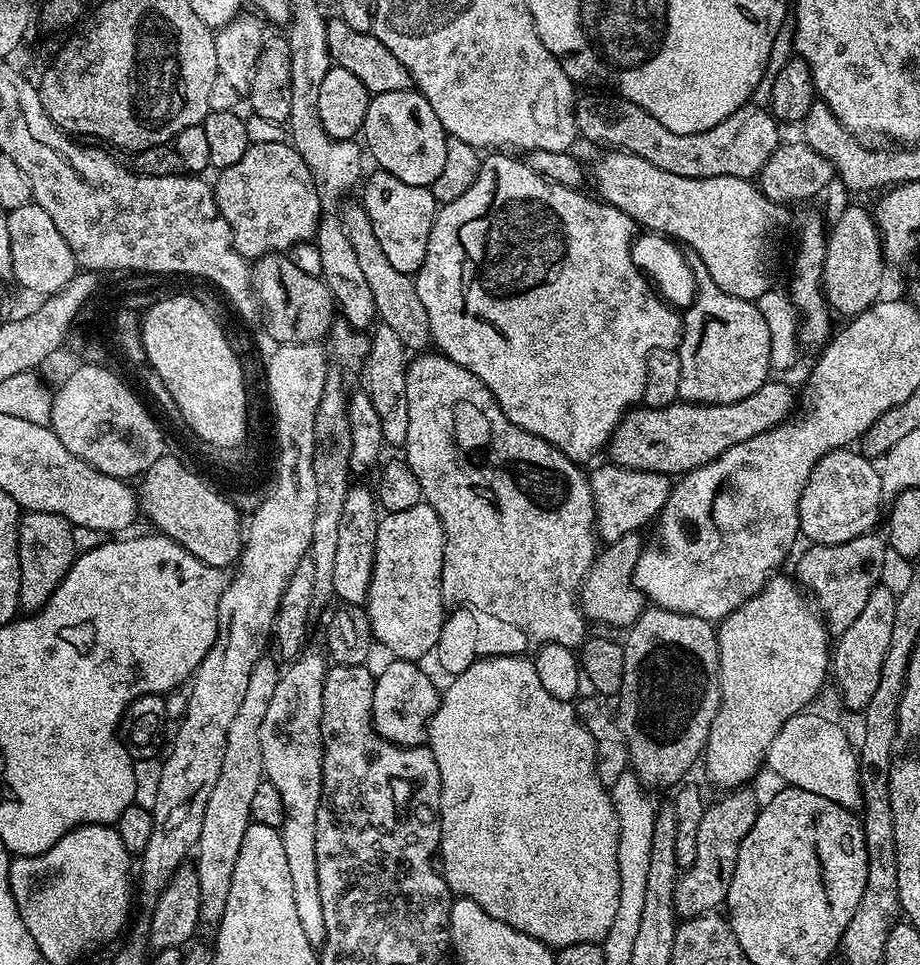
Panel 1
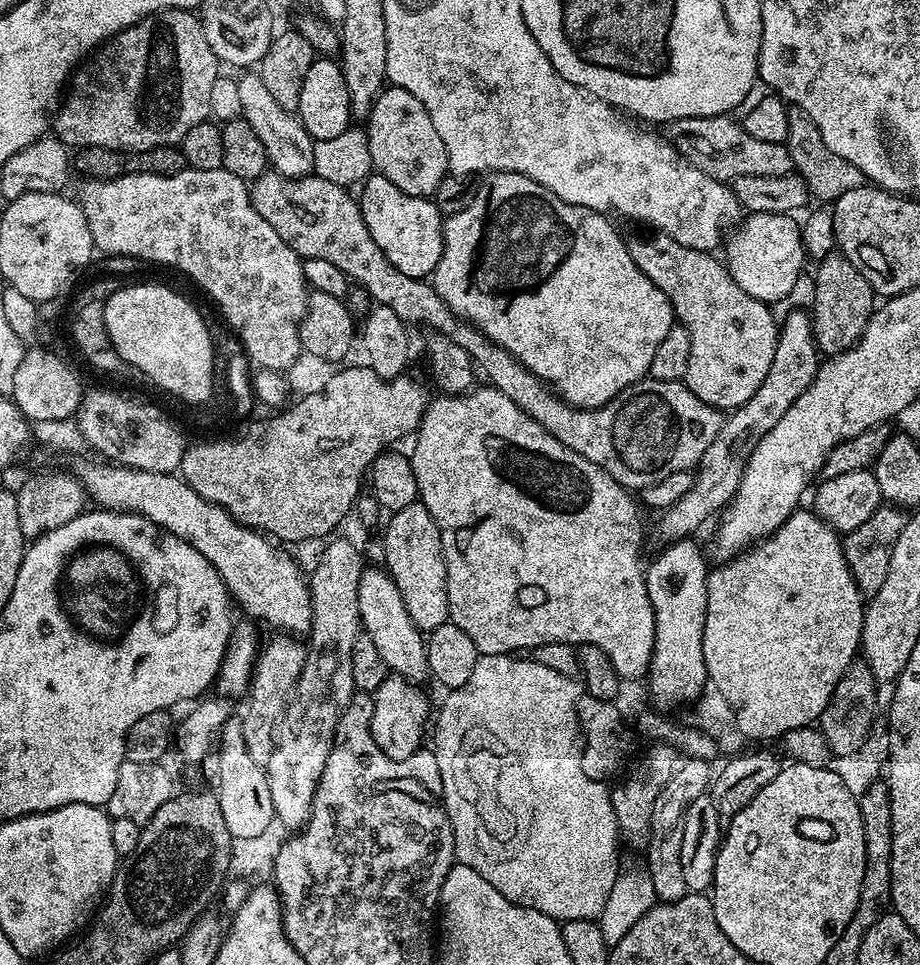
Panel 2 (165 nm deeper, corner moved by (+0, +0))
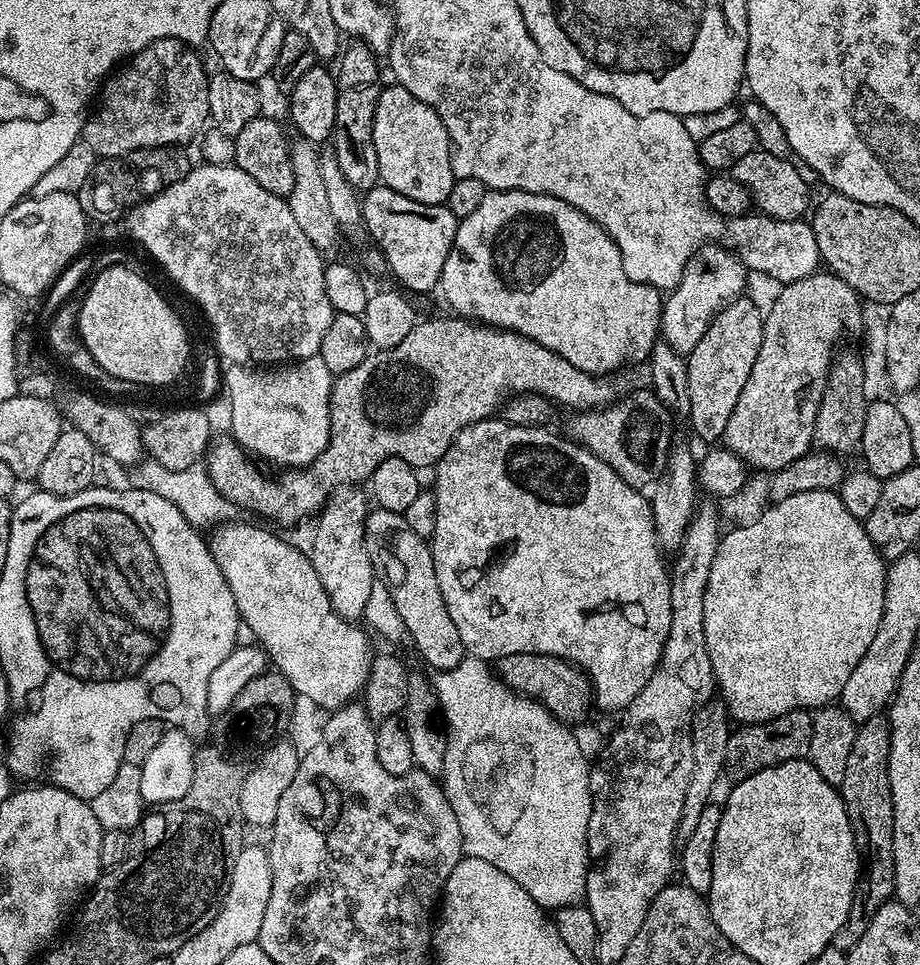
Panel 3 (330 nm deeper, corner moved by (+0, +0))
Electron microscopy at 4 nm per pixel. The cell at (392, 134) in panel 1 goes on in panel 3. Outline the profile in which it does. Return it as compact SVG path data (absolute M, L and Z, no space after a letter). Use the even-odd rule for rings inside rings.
M398 83L391 87L381 87L374 110L374 151L378 153L379 183L390 190L398 190L398 194L406 194L406 198L414 198L414 202L447 204L450 186L454 186L457 179L452 169L452 143L446 134L446 126L442 126L442 118L438 118L435 110L414 98L410 90Z

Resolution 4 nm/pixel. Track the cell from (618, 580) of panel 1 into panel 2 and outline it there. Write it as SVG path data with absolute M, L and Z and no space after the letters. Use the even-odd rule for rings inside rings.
M792 310L782 320L778 328L774 362L770 362L770 374L762 378L762 386L754 390L754 394L740 408L733 408L727 413L722 430L718 430L718 438L710 442L706 454L702 454L690 490L674 502L674 506L663 509L660 521L656 524L656 532L664 542L685 539L699 524L708 520L711 512L719 513L727 505L742 482L744 468L748 464L754 446L770 430L790 406L810 386L816 376L818 367L818 349L812 334L812 321L804 310Z

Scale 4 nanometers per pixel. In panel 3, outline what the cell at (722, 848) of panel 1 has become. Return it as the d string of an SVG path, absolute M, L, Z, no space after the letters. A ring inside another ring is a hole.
M799 708L761 724L740 724L737 732L735 729L728 733L724 772L732 775L733 781L738 781L744 780L750 774L758 774L758 770L766 770L787 760L805 759L810 750L812 718L811 711Z

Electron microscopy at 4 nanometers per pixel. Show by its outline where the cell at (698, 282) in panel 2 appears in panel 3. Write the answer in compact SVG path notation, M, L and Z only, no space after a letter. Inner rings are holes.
M749 298L732 300L723 308L702 334L702 342L694 346L688 357L688 411L686 419L704 440L716 442L723 437L726 422L734 414L734 406L742 395L742 386L754 370L754 358L762 350L765 313Z

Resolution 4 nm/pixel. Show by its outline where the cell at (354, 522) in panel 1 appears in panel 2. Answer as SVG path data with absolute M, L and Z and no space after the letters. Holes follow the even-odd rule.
M365 567L364 573L358 578L358 614L360 615L360 627L363 635L368 636L370 642L374 642L374 646L389 673L413 682L424 682L420 680L429 679L428 646L425 633L421 632L418 626L414 626L414 622L406 610L406 604L402 602L402 594L398 594L396 583L393 582L383 567Z

